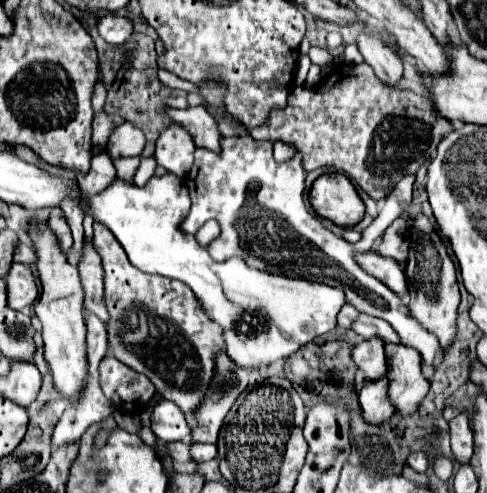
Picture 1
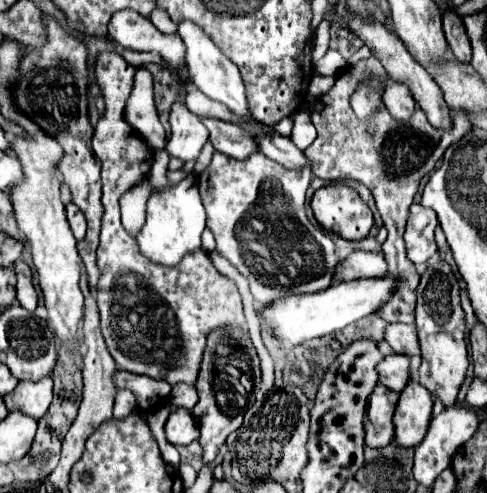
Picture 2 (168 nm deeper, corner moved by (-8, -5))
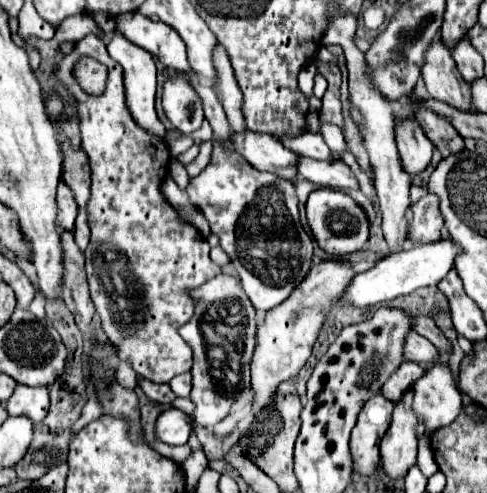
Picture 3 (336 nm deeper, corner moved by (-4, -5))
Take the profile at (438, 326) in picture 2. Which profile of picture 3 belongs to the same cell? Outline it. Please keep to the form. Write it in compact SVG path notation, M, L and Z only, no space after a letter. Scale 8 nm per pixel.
M440 362L414 384L414 414L426 430L436 430L454 422L462 412L462 398L450 368Z

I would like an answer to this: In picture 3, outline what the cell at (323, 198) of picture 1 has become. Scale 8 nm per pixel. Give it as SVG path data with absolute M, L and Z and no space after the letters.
M328 188L314 190L306 202L306 218L308 218L308 226L312 230L314 240L328 254L348 256L364 248L368 240L368 218L364 210L348 194L340 190L328 190Z

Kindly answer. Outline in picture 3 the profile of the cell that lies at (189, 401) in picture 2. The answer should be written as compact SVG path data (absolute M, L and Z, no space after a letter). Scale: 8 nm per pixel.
M184 372L184 374L178 374L178 376L174 376L170 382L168 382L168 386L172 388L172 392L176 394L176 396L188 396L190 394L190 372Z

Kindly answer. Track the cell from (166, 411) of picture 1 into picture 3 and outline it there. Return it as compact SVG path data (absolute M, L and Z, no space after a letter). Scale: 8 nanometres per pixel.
M168 408L164 410L154 424L154 432L156 438L170 444L170 446L178 446L178 444L186 444L188 436L190 436L192 424L190 424L190 416L176 410L176 408Z

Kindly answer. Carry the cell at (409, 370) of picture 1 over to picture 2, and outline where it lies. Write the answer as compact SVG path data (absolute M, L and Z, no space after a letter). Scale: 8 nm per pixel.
M414 378L400 392L398 408L394 414L396 444L402 448L418 446L426 436L432 416L432 394Z

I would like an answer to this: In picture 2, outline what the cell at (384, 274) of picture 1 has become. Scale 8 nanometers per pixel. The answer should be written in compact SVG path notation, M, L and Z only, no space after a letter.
M352 252L340 268L336 268L336 282L356 280L362 276L384 278L388 274L388 264L378 252Z

